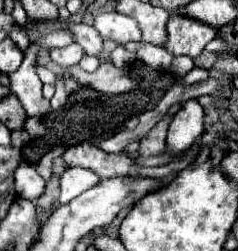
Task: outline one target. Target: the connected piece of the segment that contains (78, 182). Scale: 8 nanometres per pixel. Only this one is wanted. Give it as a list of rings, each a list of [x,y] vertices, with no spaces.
[[[68,168],[62,174],[62,194],[60,194],[60,204],[68,204],[72,198],[80,196],[82,192],[90,190],[96,186],[102,178],[88,170],[88,168]]]

